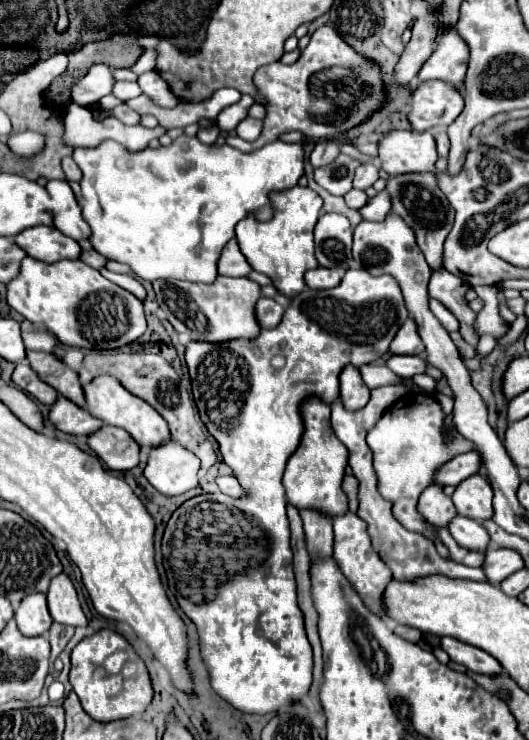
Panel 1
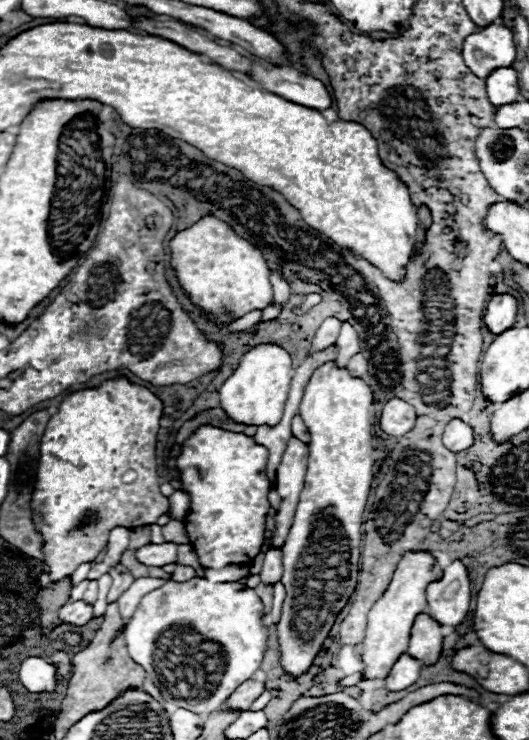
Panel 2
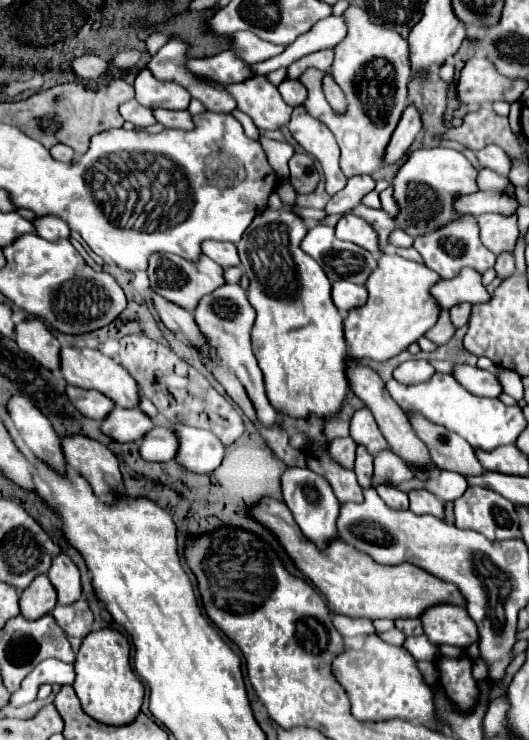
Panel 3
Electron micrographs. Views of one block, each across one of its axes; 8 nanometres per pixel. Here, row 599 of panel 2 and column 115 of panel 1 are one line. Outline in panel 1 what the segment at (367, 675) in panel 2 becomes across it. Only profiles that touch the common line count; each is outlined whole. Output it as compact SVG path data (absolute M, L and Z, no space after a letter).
M98 376L90 384L84 386L84 394L86 394L86 408L94 418L98 418L110 426L124 428L128 434L132 434L132 440L138 442L142 448L158 448L160 442L164 444L170 438L166 420L148 402L144 402L142 398L124 390L120 386L120 382L116 382L116 378Z

